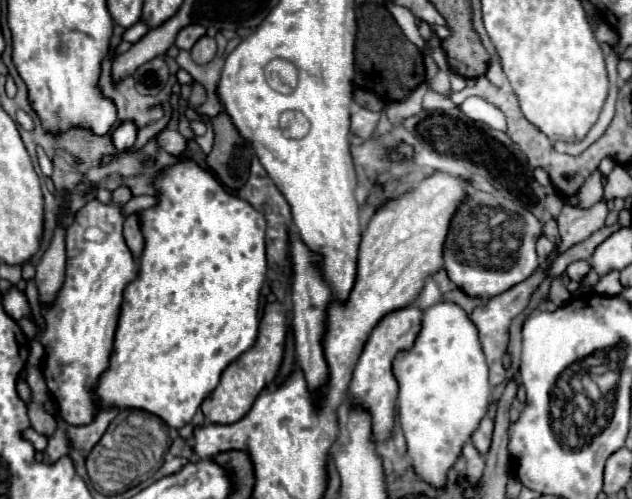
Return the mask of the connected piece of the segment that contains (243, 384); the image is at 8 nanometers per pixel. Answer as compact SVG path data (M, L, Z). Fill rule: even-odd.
M278 301L268 303L266 309L264 309L264 315L262 315L262 321L260 321L260 331L258 331L256 345L226 367L226 371L222 373L220 385L204 399L202 411L204 411L208 421L226 425L226 423L236 423L238 419L242 419L248 413L248 409L252 407L252 403L256 401L260 391L264 391L274 381L274 377L276 377L276 373L282 365L284 337L286 337L284 305L278 303Z

